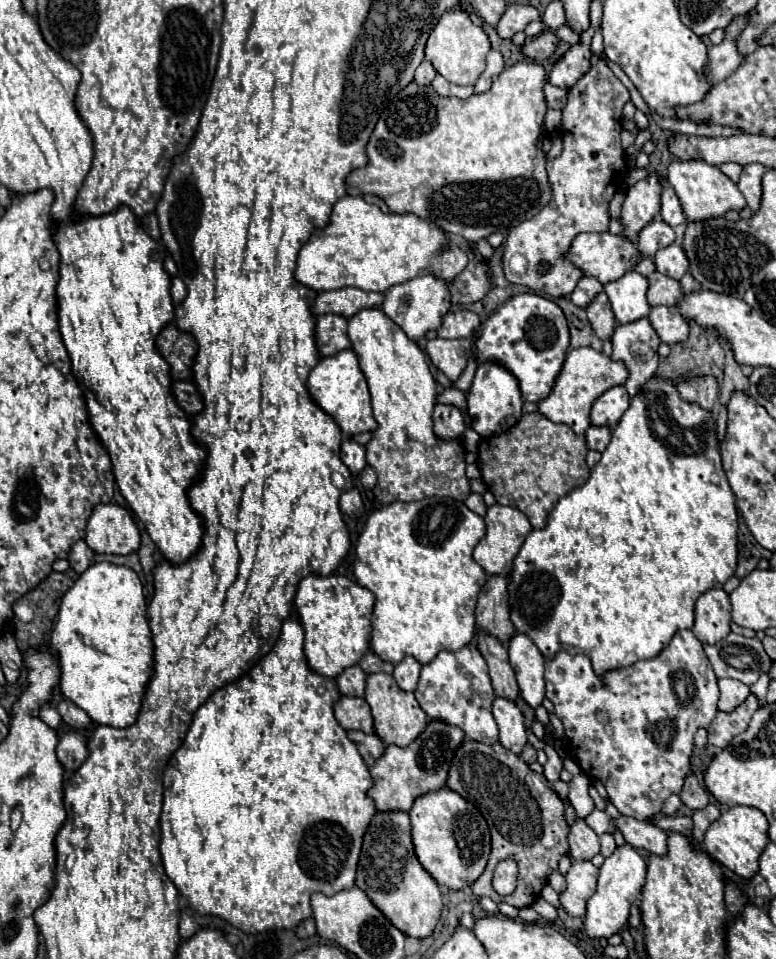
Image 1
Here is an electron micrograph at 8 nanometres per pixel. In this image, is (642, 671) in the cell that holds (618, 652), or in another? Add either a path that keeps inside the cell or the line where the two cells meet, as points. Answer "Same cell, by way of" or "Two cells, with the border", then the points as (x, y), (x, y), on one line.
Two cells, with the border (564, 651), (571, 654), (586, 654), (591, 659), (593, 670), (601, 675), (609, 670), (630, 666), (635, 662), (658, 656), (679, 631)

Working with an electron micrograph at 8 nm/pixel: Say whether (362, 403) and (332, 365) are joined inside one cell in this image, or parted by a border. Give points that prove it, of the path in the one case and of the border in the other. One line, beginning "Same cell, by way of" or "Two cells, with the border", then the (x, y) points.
Same cell, by way of (334, 391)

